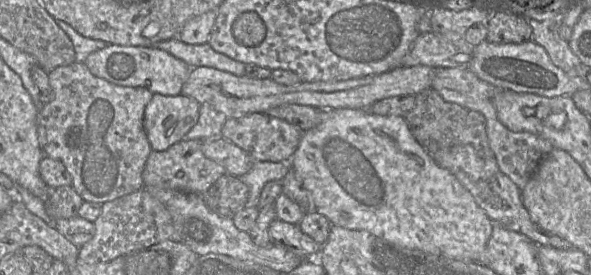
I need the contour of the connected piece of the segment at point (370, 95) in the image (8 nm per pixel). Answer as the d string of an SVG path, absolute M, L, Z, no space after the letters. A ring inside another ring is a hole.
M426 65L399 66L388 72L345 81L301 82L296 85L282 85L271 78L254 79L237 76L211 67L191 67L183 84L181 94L199 102L208 103L227 118L239 118L251 113L265 113L284 104L308 105L318 109L369 109L379 100L401 96L417 95L430 88L434 80L434 68Z

